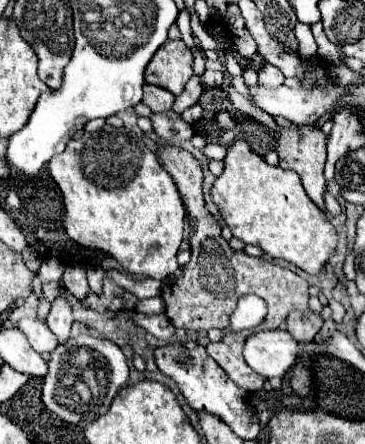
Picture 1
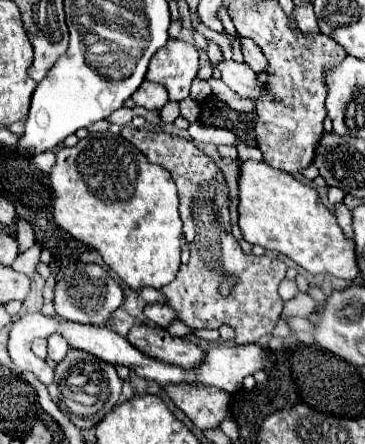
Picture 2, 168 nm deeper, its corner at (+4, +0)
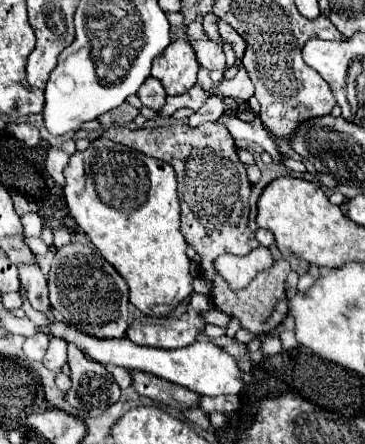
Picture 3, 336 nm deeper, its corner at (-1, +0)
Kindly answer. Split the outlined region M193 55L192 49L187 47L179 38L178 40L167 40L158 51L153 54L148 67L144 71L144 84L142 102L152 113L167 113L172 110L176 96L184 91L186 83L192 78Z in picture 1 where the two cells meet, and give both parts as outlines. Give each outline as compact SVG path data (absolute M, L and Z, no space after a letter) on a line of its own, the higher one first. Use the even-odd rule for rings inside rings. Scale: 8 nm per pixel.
M179 38L167 40L153 54L145 68L144 81L166 89L173 96L179 96L193 74L192 49Z
M144 84L142 102L152 113L167 113L172 110L176 96L157 85Z

